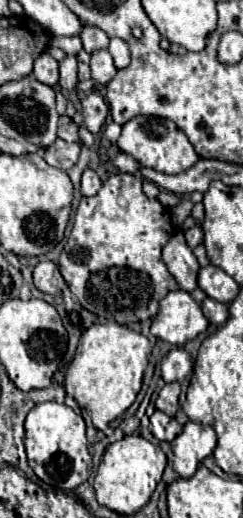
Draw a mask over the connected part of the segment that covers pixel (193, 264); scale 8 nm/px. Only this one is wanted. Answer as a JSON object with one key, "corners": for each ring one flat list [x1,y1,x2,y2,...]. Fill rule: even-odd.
{"corners":[[176,233,168,243,166,247,162,249,162,259,168,267,168,271,172,273,172,277,178,281,178,285,192,293,198,283,196,283,196,275,198,275,198,261,192,253,192,249,186,245,186,239,182,233]]}

